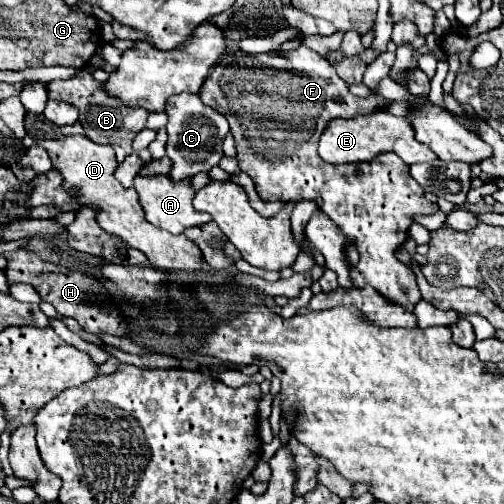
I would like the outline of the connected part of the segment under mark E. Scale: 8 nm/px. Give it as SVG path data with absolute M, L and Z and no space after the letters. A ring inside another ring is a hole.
M383 111L379 115L367 115L367 117L361 115L359 119L335 119L327 125L327 129L325 129L325 133L321 135L321 141L319 141L319 155L327 163L333 163L333 165L339 165L339 163L369 163L377 155L387 153L387 151L401 157L401 161L407 163L407 165L437 159L437 155L429 147L423 147L423 143L419 143L415 139L415 131L413 131L413 127L407 119L395 117L395 115L383 113Z

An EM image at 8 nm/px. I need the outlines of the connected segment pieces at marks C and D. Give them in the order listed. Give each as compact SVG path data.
M183 93L167 99L165 113L169 117L167 157L173 161L173 169L169 173L173 181L181 181L187 179L189 175L207 171L209 169L207 163L219 163L223 159L223 139L229 133L229 123L219 111L203 105L199 95Z
M27 113L25 129L27 129L27 135L35 139L35 143L47 149L53 161L53 167L59 169L61 175L65 177L65 189L69 193L71 193L71 187L81 189L77 203L99 209L99 223L107 233L113 233L121 237L123 241L127 241L133 249L143 251L153 267L175 269L175 271L201 271L203 269L201 251L193 241L189 241L185 235L171 235L147 223L137 191L125 189L115 179L117 161L115 161L115 151L111 145L97 145L81 135L65 137L61 135L61 129L55 127L55 123L47 123L43 115L35 115L35 113Z

